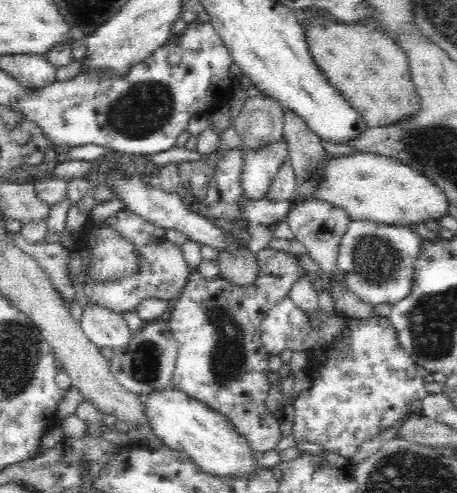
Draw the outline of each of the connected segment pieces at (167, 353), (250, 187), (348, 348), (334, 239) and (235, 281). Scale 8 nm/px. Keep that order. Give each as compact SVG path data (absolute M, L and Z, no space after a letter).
M167 319L146 323L126 346L120 347L109 360L110 372L128 392L144 396L171 387L171 380L177 361L177 346L170 333Z
M284 138L275 143L258 150L242 151L241 187L248 201L261 201L267 198L271 182L284 160L289 157Z
M289 297L284 298L284 300L268 311L266 318L264 318L262 321L261 341L265 346L266 352L269 352L270 355L279 355L286 349L294 352L307 352L308 354L310 363L309 373L311 374L311 388L300 391L299 395L292 400L295 410L295 421L293 424L292 434L296 442L304 441L310 442L312 444L319 444L323 446L326 452L334 452L338 454L338 456L344 456L344 458L351 459L354 454L358 452L357 448L360 446L360 444L362 444L362 442L371 440L374 438L374 436L378 436L378 434L386 432L388 428L397 427L398 423L401 424L409 417L420 417L422 415L422 400L428 394L428 391L426 391L424 387L425 379L421 378L416 371L417 366L413 361L413 358L410 358L410 356L406 354L406 351L404 351L399 345L396 331L394 330L394 327L388 318L373 314L370 318L361 320L345 316L343 313L338 313L336 311L333 316L327 316L320 308L318 311L320 311L319 326L321 327L317 331L314 331L314 329L310 327L310 321L308 321L308 317L304 315L304 312L302 312L302 310L300 310Z
M310 198L296 205L287 214L286 220L295 238L306 247L307 254L323 269L324 273L331 276L336 268L338 244L351 221L346 211L341 206L334 206L325 200Z
M246 249L221 252L217 258L220 278L238 287L249 287L257 281L257 255Z

